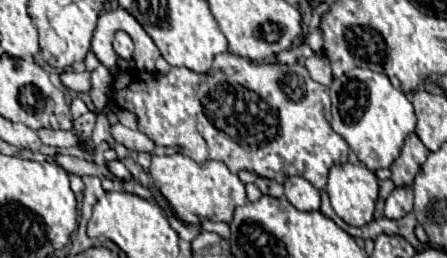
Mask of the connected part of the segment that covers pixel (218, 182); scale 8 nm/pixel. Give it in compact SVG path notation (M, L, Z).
M184 154L152 156L152 164L150 164L148 172L154 178L156 188L162 192L162 196L170 202L174 212L186 224L194 224L194 216L198 216L200 220L230 222L234 208L242 206L246 202L244 184L240 182L240 178L236 174L232 174L226 168L224 162L208 160L208 162L198 164Z

